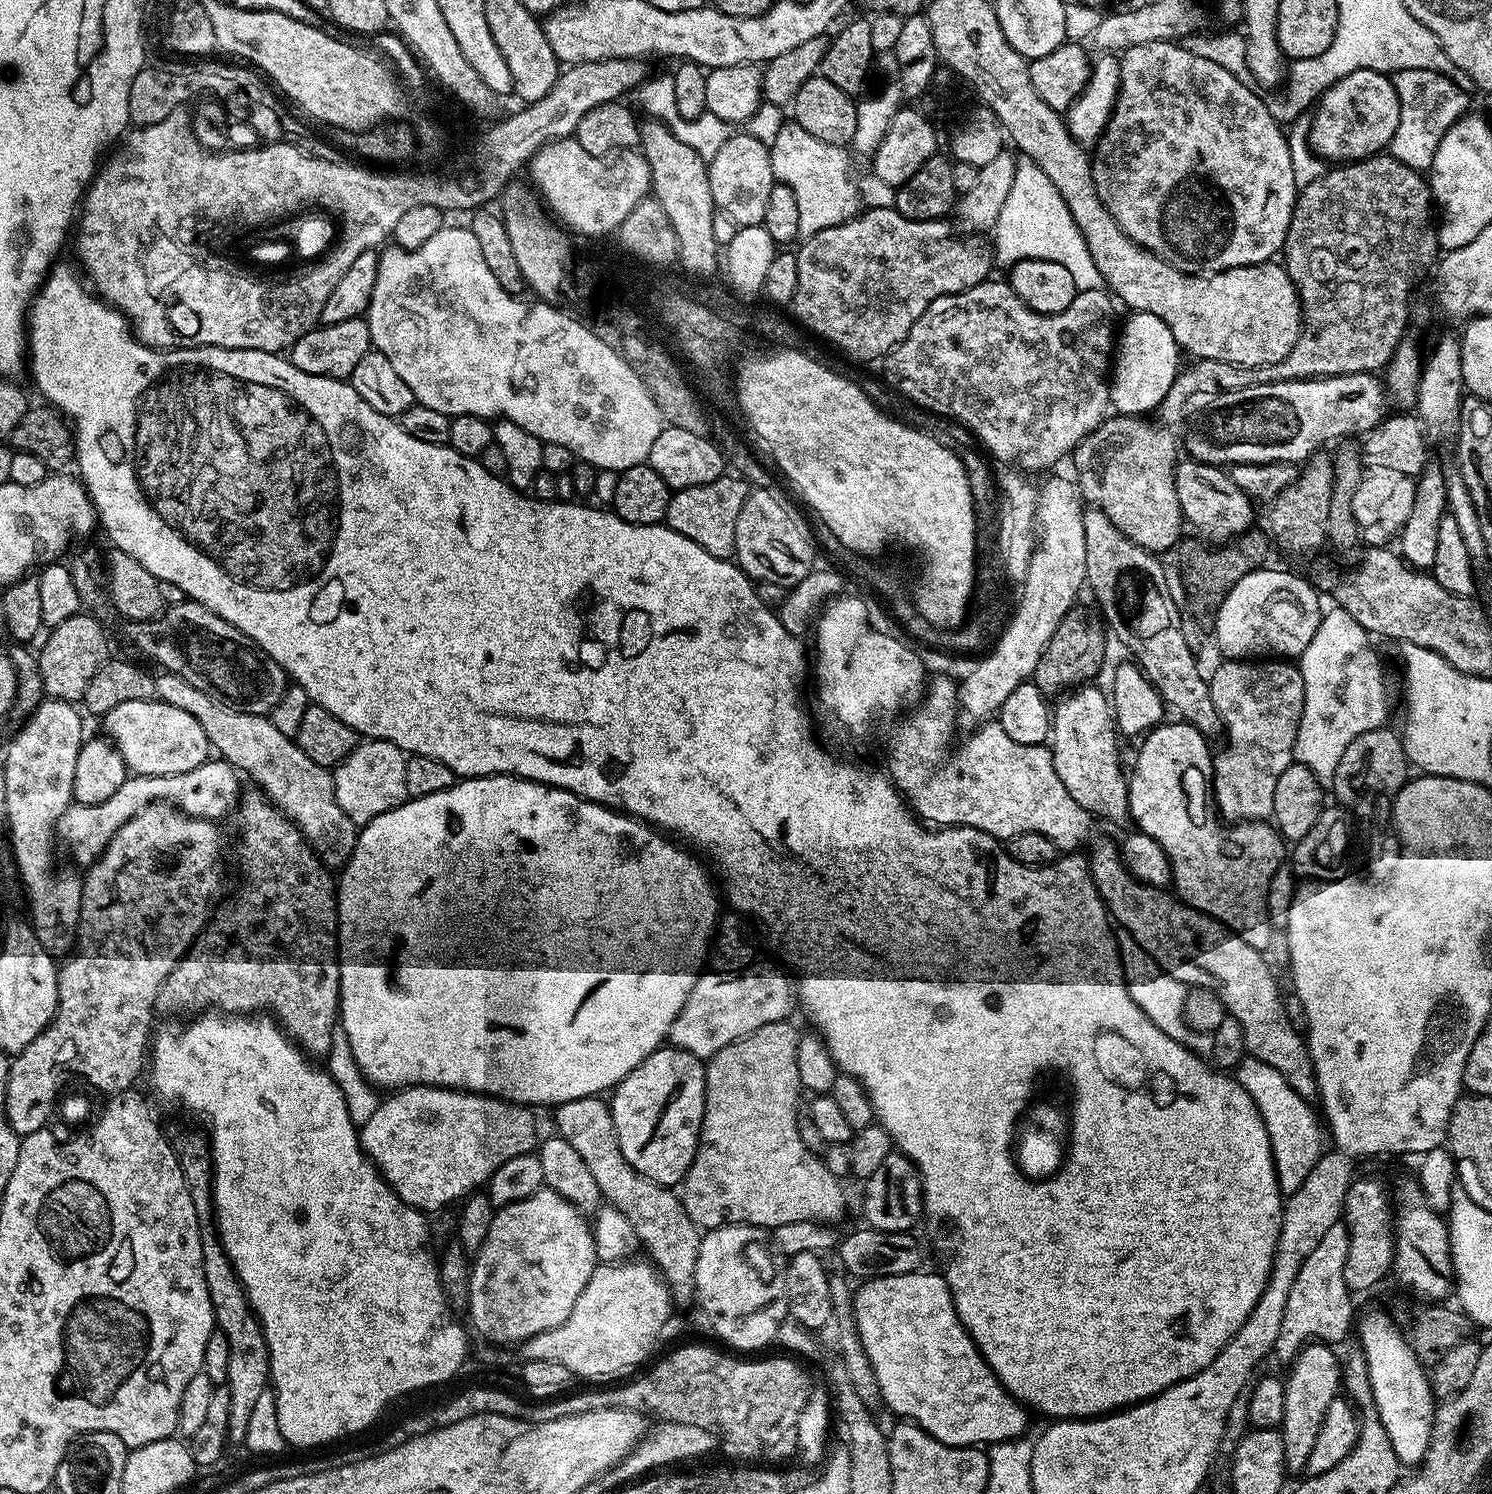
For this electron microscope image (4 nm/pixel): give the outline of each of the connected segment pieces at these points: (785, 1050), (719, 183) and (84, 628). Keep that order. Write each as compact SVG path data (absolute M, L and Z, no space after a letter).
M779 1020L770 1022L760 1029L746 1034L740 1040L730 1042L724 1049L718 1050L707 1061L704 1077L706 1078L706 1090L704 1091L704 1117L700 1123L700 1141L696 1147L696 1153L692 1159L692 1165L688 1168L688 1173L684 1175L682 1181L682 1199L686 1214L695 1222L696 1227L701 1230L709 1228L721 1228L723 1224L752 1224L755 1228L774 1230L778 1226L786 1226L786 1222L810 1222L817 1221L825 1226L835 1225L835 1220L840 1220L844 1216L844 1188L841 1181L830 1170L826 1170L823 1159L816 1156L808 1149L806 1141L800 1137L800 1124L796 1121L796 1107L800 1104L802 1089L798 1078L798 1042L801 1033L796 1032L792 1022Z
M740 130L737 136L729 135L718 146L718 154L707 161L710 178L710 194L716 203L717 213L724 213L742 228L764 223L766 202L770 199L772 185L777 183L771 170L769 145L758 142L747 130Z
M82 610L74 618L66 618L66 622L51 629L48 637L43 637L44 645L38 651L38 659L45 697L69 702L83 701L90 678L94 678L104 661L109 659L108 636L92 616L95 615Z

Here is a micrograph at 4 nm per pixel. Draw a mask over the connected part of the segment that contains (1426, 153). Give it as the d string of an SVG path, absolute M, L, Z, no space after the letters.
M1402 70L1392 76L1400 103L1398 130L1390 145L1390 154L1394 159L1417 170L1428 170L1443 135L1454 126L1457 119L1469 111L1470 97L1458 90L1450 78L1434 70Z

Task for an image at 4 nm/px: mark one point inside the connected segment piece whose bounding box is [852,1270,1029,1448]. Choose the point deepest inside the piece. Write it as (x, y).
(930, 1373)

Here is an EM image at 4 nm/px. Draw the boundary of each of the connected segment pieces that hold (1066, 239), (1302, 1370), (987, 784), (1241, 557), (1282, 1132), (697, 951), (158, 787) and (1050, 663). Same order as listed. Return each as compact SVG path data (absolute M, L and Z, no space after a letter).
M1017 159L1014 186L1010 186L1010 195L1006 197L1006 206L1002 206L1002 214L998 214L998 222L994 229L995 236L994 260L999 267L1001 264L1004 270L1011 269L1012 265L1023 260L1059 262L1061 266L1066 266L1066 270L1074 278L1074 286L1077 292L1105 287L1104 278L1098 270L1098 266L1094 264L1094 258L1090 258L1086 238L1082 238L1062 194L1058 194L1054 182L1050 182L1050 178L1046 178L1046 174L1042 174L1040 167L1032 160Z
M1309 1342L1300 1349L1296 1359L1291 1361L1292 1368L1284 1380L1285 1414L1278 1429L1282 1438L1284 1467L1289 1473L1307 1469L1318 1430L1322 1430L1322 1418L1332 1400L1337 1399L1342 1388L1342 1360L1336 1357L1337 1349L1323 1342Z
M936 676L929 684L927 681L926 691L923 693L918 706L913 707L909 712L912 713L905 720L898 721L888 732L888 745L884 748L885 754L888 755L888 769L886 769L886 772L892 783L902 793L909 809L921 821L932 826L970 826L974 830L982 830L986 834L990 834L1001 842L1007 842L1010 838L1014 838L1014 834L1030 834L1033 832L1053 840L1061 853L1072 854L1083 849L1080 847L1092 836L1094 817L1091 812L1087 812L1085 808L1078 806L1078 802L1074 802L1074 798L1070 798L1070 790L1066 790L1066 786L1062 786L1062 778L1058 778L1058 770L1054 770L1052 750L1047 743L1027 744L1026 742L1014 742L1014 738L1010 738L1010 734L1006 734L1006 730L1002 730L1000 723L984 722L975 731L968 734L968 737L952 752L952 735L955 734L956 728L958 729L958 684L955 679L952 681L948 676Z
M1252 526L1219 546L1209 546L1199 539L1196 539L1197 541L1186 541L1187 539L1185 539L1179 545L1178 567L1188 603L1187 615L1196 619L1198 627L1208 628L1208 630L1215 629L1216 615L1222 602L1226 602L1226 594L1230 594L1230 590L1234 590L1234 586L1238 582L1242 582L1242 578L1246 578L1246 574L1265 567L1267 560L1264 559L1268 556L1270 536L1265 529L1264 532L1258 526Z
M1245 1058L1235 1068L1234 1079L1240 1083L1242 1090L1246 1090L1246 1094L1250 1094L1254 1106L1258 1106L1258 1114L1262 1116L1266 1134L1270 1138L1281 1193L1296 1192L1298 1186L1302 1186L1302 1182L1310 1178L1310 1170L1314 1170L1314 1166L1320 1161L1322 1155L1322 1149L1320 1149L1322 1124L1318 1119L1317 1109L1315 1107L1312 1109L1313 1105L1303 1100L1294 1090L1294 1086L1290 1086L1290 1082L1286 1082L1286 1078L1282 1078L1282 1074L1274 1070L1274 1066L1266 1066L1266 1062L1261 1060Z
M511 774L460 778L451 788L442 790L438 794L409 798L399 804L397 808L386 810L386 814L378 814L378 818L374 818L357 831L356 845L352 856L344 863L343 868L339 869L336 886L338 951L341 958L338 1024L339 1027L346 1030L346 1038L350 1038L350 1050L354 1050L354 1062L358 1062L358 1070L362 1070L364 1077L380 1090L399 1090L412 1088L415 1084L429 1084L435 1088L454 1088L466 1092L478 1092L481 1096L496 1096L500 1100L509 1100L511 1104L525 1106L533 1103L532 1096L528 1092L544 1092L540 1096L541 1102L555 1106L574 1102L574 1098L600 1096L604 1094L604 1091L607 1093L609 1090L615 1089L616 1085L622 1082L622 1078L626 1078L626 1074L630 1074L630 1070L638 1067L651 1052L655 1052L669 1039L671 1024L677 1018L679 1011L682 1010L687 995L690 994L691 988L704 968L702 966L704 959L708 956L708 943L711 940L713 943L714 933L718 928L716 915L720 912L720 904L722 908L722 900L718 895L717 885L714 880L714 885L712 885L712 880L708 877L708 872L703 866L705 867L687 847L681 846L675 839L669 838L665 833L653 828L652 825L637 820L635 816L584 800L582 797L566 791L565 788L553 788L550 784L523 780L521 776Z
M210 758L194 770L186 774L166 774L165 776L129 775L127 780L118 786L118 790L106 802L97 804L72 803L60 815L56 823L56 839L77 860L81 866L92 863L102 855L110 838L118 834L118 830L141 808L147 804L167 802L180 808L187 816L200 816L203 820L220 822L228 811L235 809L240 803L242 787L240 788L241 773L230 762L219 758Z
M1074 606L1065 614L1062 622L1058 622L1058 630L1054 630L1054 638L1050 638L1036 667L1034 683L1036 689L1044 693L1045 697L1052 698L1065 690L1072 690L1095 681L1092 679L1095 678L1096 671L1104 664L1106 621L1095 607L1080 607Z

